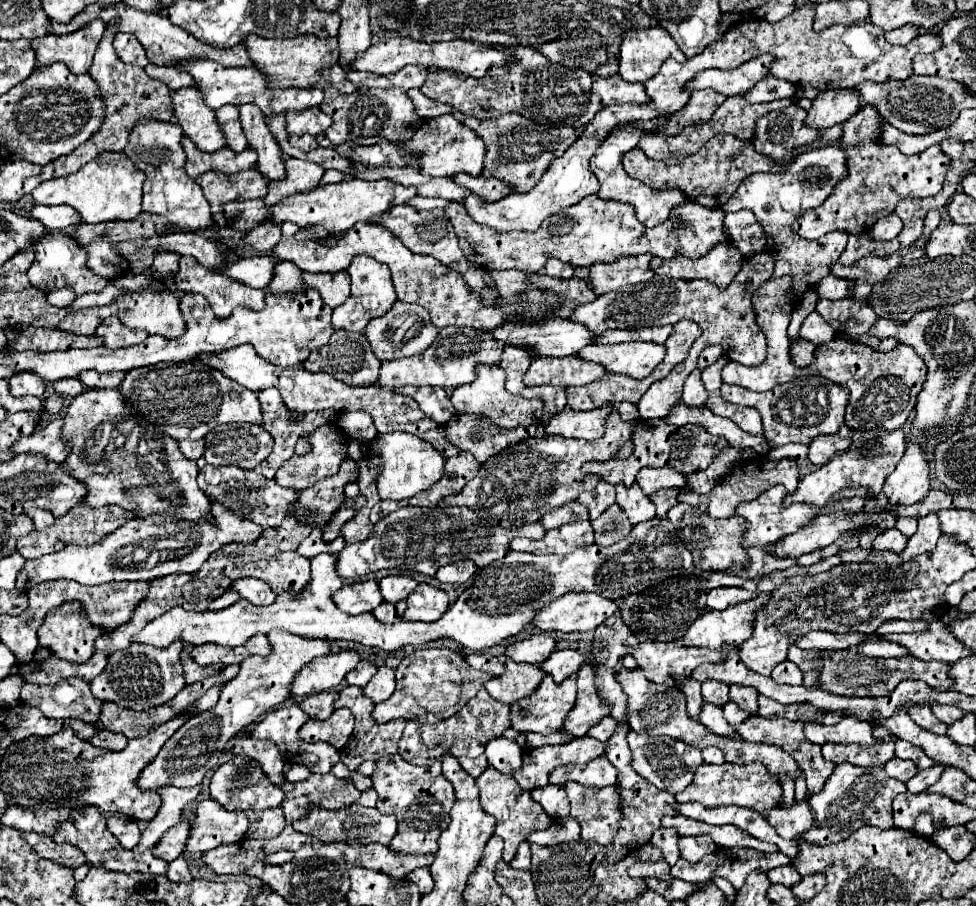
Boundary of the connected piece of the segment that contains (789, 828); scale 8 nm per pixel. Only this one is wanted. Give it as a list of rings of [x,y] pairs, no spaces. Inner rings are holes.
[[[804,800],[796,802],[792,808],[778,806],[776,810],[772,810],[772,814],[768,814],[766,820],[778,830],[784,840],[796,840],[814,826],[814,812],[808,800]]]

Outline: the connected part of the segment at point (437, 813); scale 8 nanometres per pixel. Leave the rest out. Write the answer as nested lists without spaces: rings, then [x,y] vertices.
[[[400,754],[384,756],[376,762],[376,772],[372,774],[374,790],[378,792],[376,808],[384,814],[394,814],[398,820],[398,832],[390,842],[396,852],[408,854],[430,854],[438,850],[438,838],[450,822],[450,808],[454,806],[454,788],[442,776],[440,762],[430,766],[414,766],[404,762]]]

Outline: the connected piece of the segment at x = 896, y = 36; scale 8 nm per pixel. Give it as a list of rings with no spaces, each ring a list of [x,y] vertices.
[[[906,24],[906,26],[900,26],[900,28],[892,30],[892,32],[886,32],[884,36],[886,36],[886,40],[888,40],[890,44],[900,44],[900,46],[904,46],[904,44],[908,44],[912,38],[918,36],[918,26]]]

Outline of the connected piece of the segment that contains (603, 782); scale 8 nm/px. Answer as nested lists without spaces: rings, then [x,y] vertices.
[[[598,756],[592,762],[586,762],[582,766],[560,766],[552,772],[550,784],[564,786],[568,780],[580,782],[584,786],[608,786],[616,784],[618,770],[612,766],[612,762],[606,756]]]

